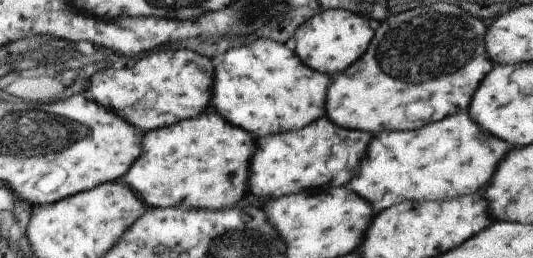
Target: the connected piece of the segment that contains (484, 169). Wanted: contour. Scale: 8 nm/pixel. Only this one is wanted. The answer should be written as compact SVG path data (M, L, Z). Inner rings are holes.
M461 110L441 122L423 126L415 132L387 132L387 130L381 132L371 142L367 158L365 162L361 162L359 174L347 184L347 188L353 190L355 194L361 194L361 198L365 198L367 202L373 202L373 206L377 206L377 212L403 200L423 202L423 200L459 198L459 196L481 190L483 186L487 186L487 180L491 182L499 160L505 158L513 146L509 146L507 142L501 142L499 138L491 134L485 134L473 120L469 122L469 118L471 118L469 112Z

